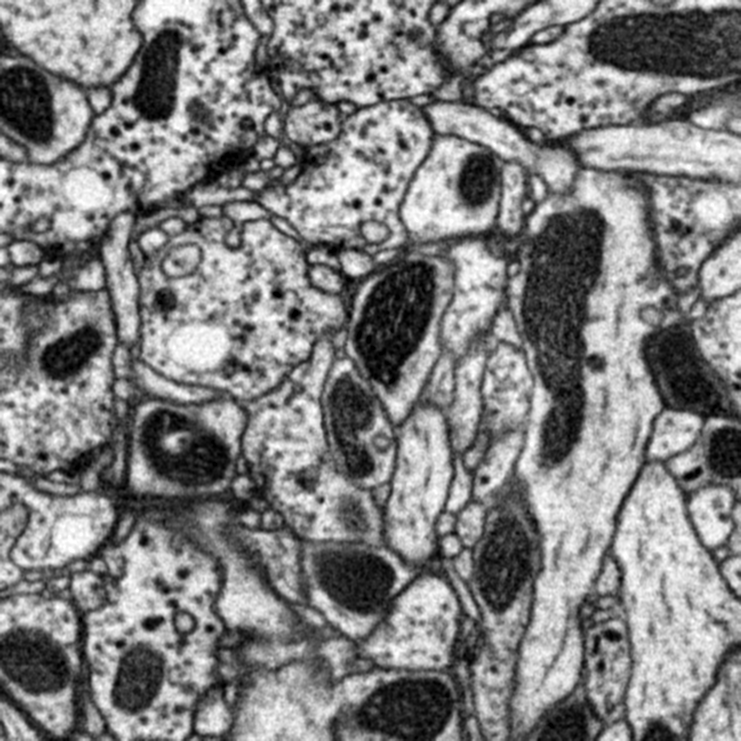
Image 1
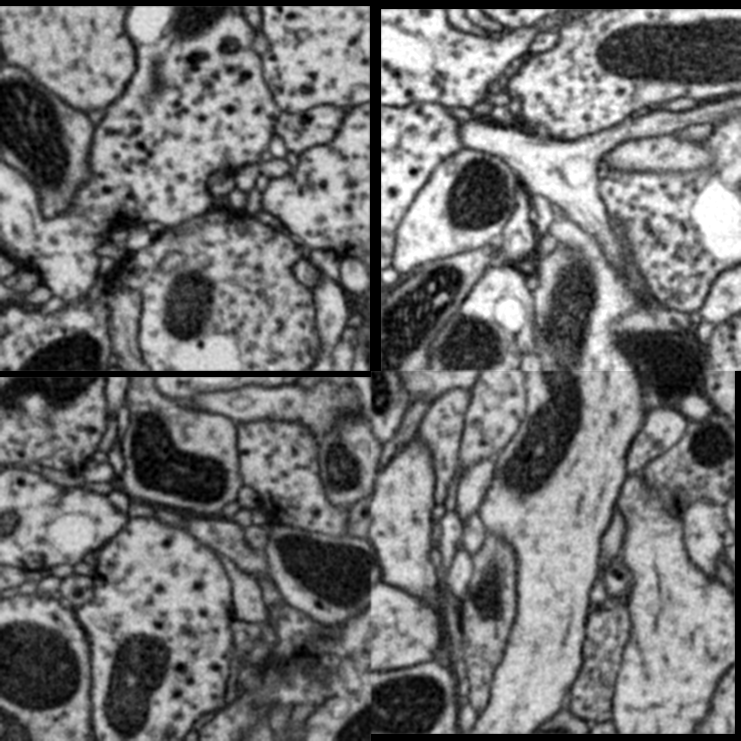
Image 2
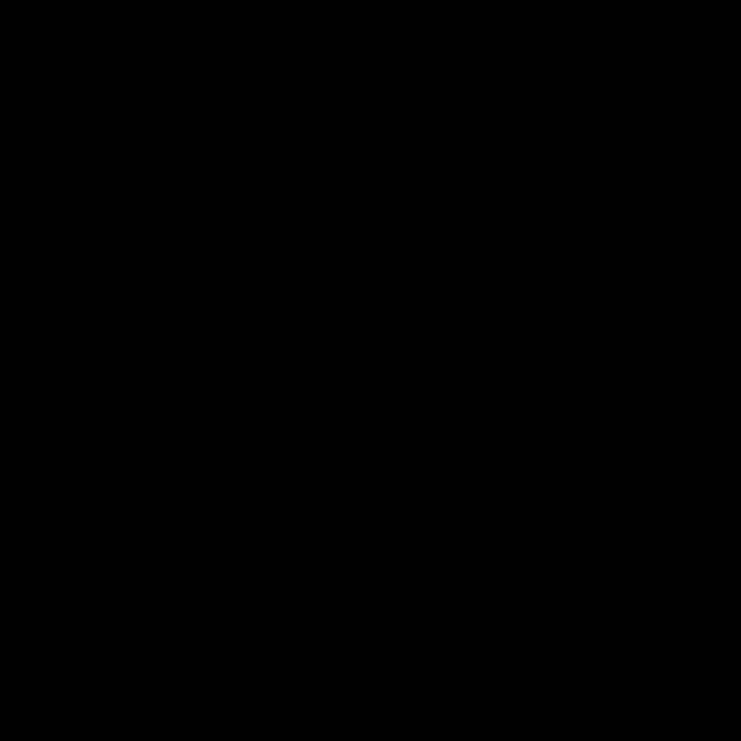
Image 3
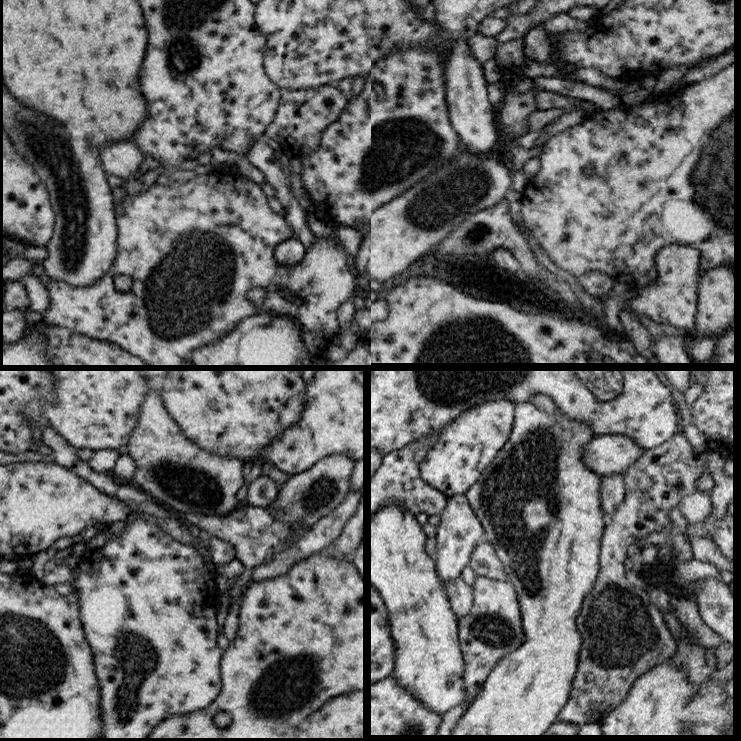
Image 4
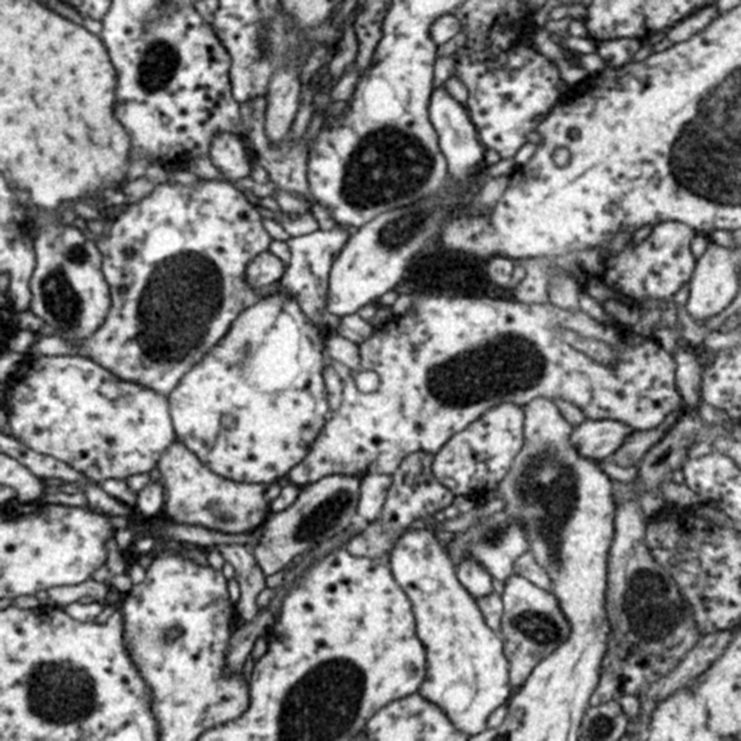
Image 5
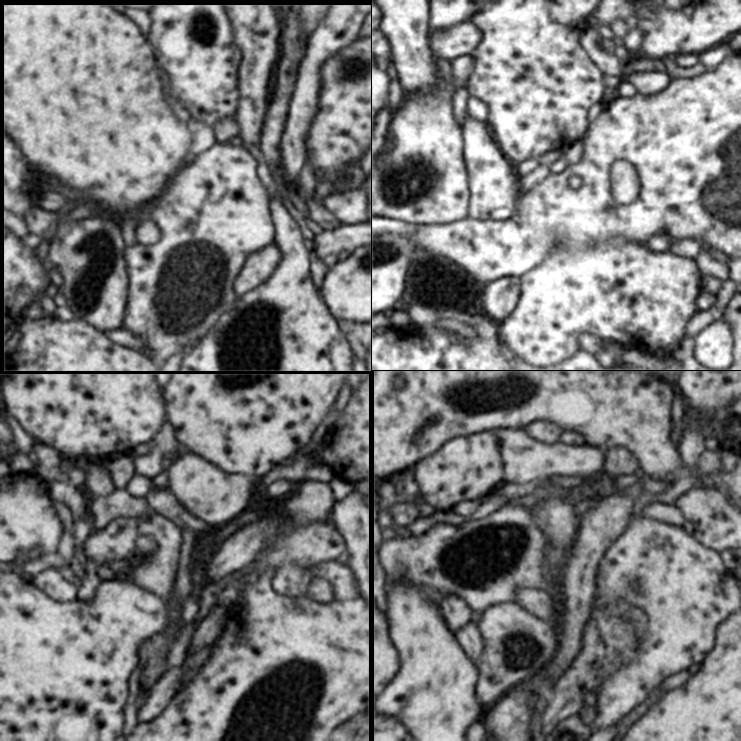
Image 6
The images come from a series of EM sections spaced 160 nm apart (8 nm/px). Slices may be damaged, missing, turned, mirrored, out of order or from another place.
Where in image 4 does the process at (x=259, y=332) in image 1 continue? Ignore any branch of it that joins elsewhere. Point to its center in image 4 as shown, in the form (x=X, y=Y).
(x=194, y=244)

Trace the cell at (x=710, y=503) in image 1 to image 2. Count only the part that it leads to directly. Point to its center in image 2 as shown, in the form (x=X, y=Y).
(x=704, y=523)

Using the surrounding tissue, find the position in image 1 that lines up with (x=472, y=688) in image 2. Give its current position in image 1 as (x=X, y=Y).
(x=479, y=696)

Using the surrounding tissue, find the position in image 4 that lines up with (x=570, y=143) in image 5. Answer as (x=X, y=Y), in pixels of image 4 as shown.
(x=586, y=157)

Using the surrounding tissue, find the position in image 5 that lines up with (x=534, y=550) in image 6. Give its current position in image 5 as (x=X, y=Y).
(x=549, y=533)

